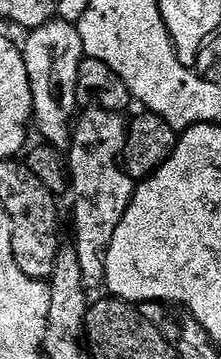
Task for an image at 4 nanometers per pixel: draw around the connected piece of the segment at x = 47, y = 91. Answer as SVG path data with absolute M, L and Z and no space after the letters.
M49 19L41 25L30 29L21 44L22 61L30 80L31 92L31 124L39 132L39 138L56 150L66 149L70 144L72 118L77 110L76 98L77 66L84 57L78 25L70 20Z

